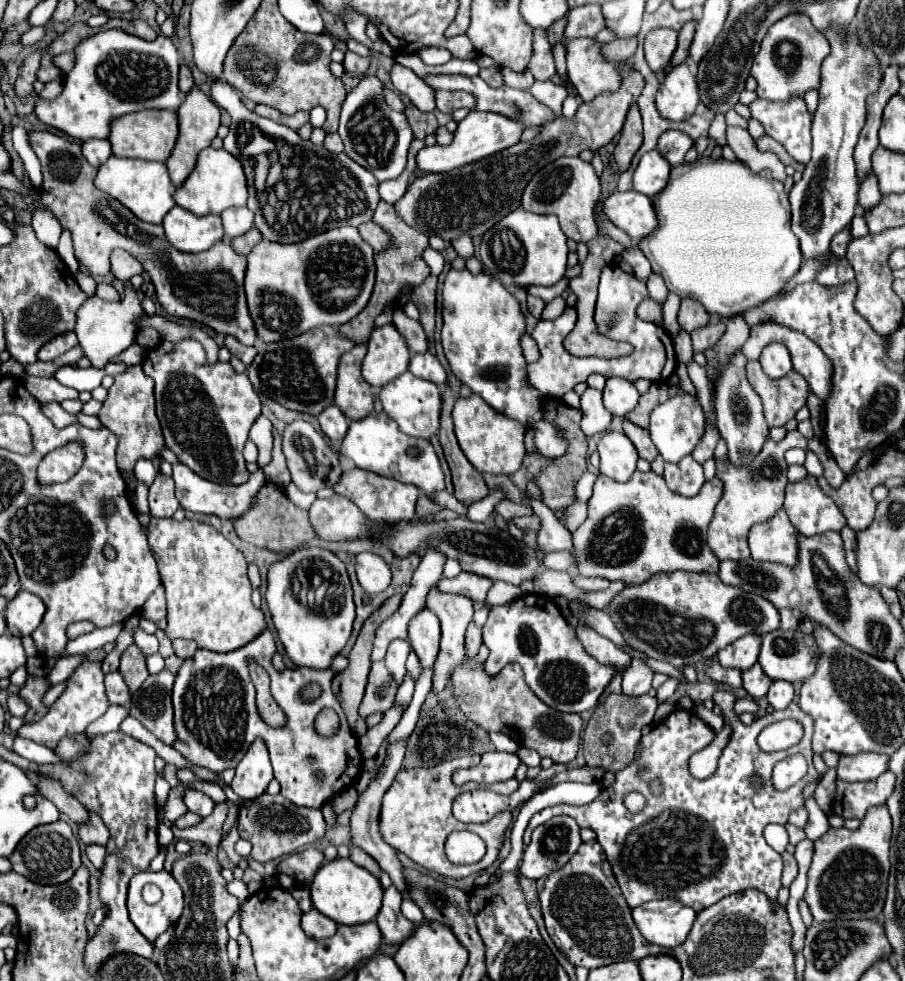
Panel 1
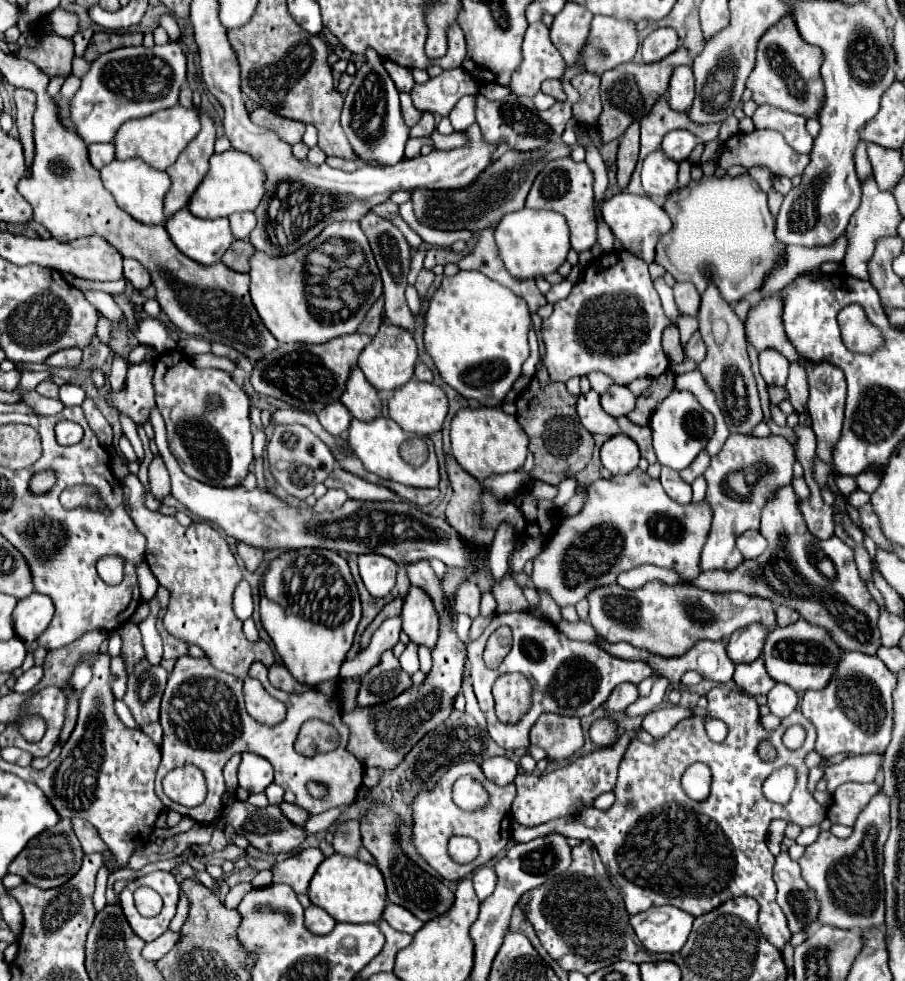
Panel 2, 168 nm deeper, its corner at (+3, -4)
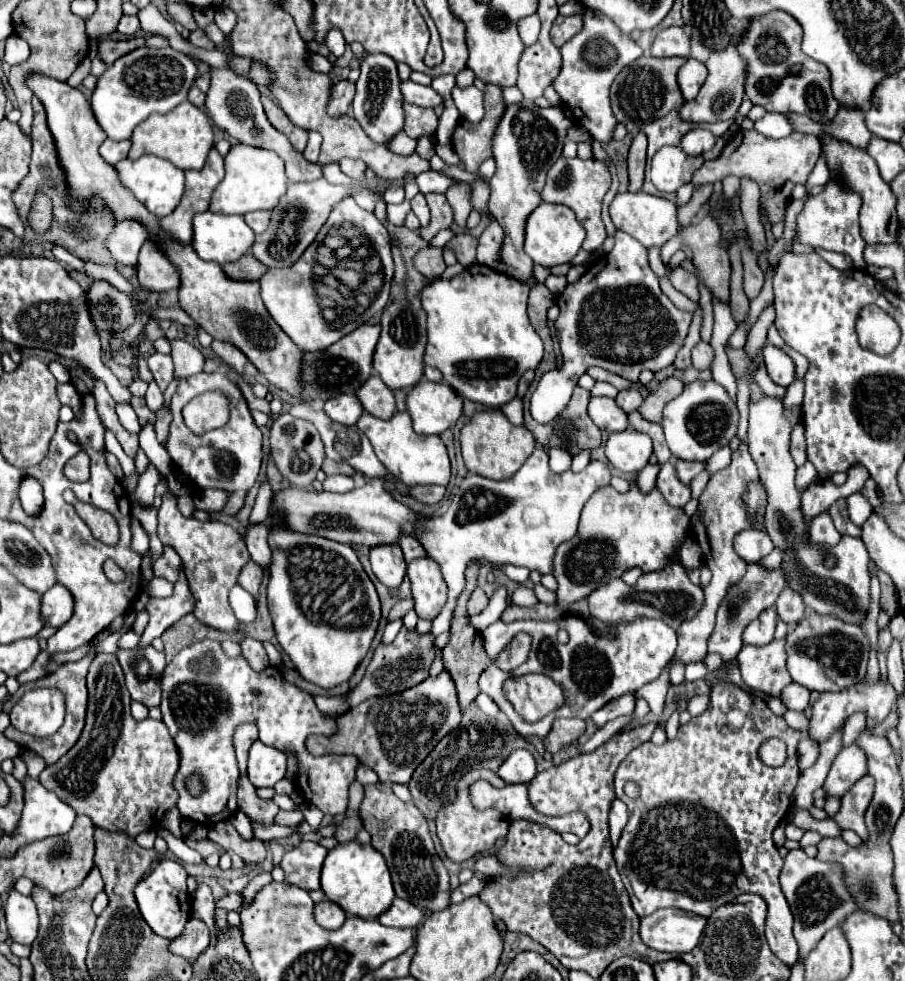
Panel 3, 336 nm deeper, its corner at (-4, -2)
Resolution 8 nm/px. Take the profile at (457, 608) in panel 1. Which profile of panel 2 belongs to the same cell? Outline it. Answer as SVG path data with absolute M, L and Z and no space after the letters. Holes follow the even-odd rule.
M418 560L414 564L406 564L406 574L414 586L426 590L440 614L440 638L432 650L432 670L428 672L422 686L410 686L400 696L374 704L374 706L356 706L352 712L342 714L342 722L350 730L350 740L346 750L358 758L364 768L376 766L380 770L394 770L404 756L418 744L430 730L448 720L454 710L454 698L462 692L462 664L466 662L466 644L456 636L454 622L448 616L446 602L442 598L440 578L434 576L428 560Z

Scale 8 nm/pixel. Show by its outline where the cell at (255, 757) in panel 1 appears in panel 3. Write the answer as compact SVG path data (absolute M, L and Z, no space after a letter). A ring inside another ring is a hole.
M253 742L249 750L249 780L253 786L275 786L281 778L285 778L287 758L281 750L265 746L263 742Z

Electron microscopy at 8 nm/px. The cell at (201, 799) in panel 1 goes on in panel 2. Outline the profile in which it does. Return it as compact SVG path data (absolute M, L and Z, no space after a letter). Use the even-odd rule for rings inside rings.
M180 656L176 660L174 670L168 674L168 686L164 690L162 706L160 706L160 724L164 728L164 738L162 738L162 762L160 762L160 768L158 768L155 778L155 792L163 804L168 808L180 810L182 816L190 816L198 824L212 824L216 818L220 818L220 814L224 810L224 804L222 804L222 796L226 792L226 784L222 778L224 764L236 752L240 752L240 754L254 752L254 754L260 754L266 760L270 760L270 764L274 766L274 772L276 772L274 782L286 790L286 796L284 796L286 802L298 804L312 816L322 814L330 808L352 806L358 796L356 792L362 784L364 768L362 768L362 764L358 764L358 760L354 756L350 756L346 752L348 732L346 732L346 726L340 722L340 712L330 708L330 704L328 704L330 698L322 696L320 692L314 692L314 690L308 690L304 694L286 694L286 692L274 688L268 682L268 668L262 662L254 662L248 670L248 676L262 680L266 690L274 698L280 698L286 704L288 712L280 724L266 726L266 724L260 724L258 720L254 720L244 708L242 680L234 678L234 674L216 670L206 656L204 658ZM310 718L320 718L338 730L340 744L336 750L326 752L326 754L316 754L314 758L306 758L294 750L296 734L298 734L300 726ZM184 764L198 766L204 772L206 779L208 796L206 796L204 804L200 804L196 808L180 806L180 804L168 800L166 794L162 792L162 778L166 776L166 772L170 772L178 766L184 766ZM308 782L324 784L328 788L326 794L322 798L310 796L310 792L306 788Z

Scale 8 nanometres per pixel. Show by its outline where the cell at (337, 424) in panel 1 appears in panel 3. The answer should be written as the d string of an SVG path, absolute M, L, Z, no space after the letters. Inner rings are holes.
M341 394L339 398L331 398L325 402L325 414L333 418L333 422L343 426L353 426L363 414L361 402L351 394Z

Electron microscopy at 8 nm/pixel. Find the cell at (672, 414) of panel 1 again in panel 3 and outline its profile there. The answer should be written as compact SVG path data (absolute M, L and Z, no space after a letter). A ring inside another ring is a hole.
M695 380L685 386L685 390L673 398L663 412L663 432L671 454L679 460L709 460L721 446L727 446L737 434L739 412L729 400L727 392L715 380Z

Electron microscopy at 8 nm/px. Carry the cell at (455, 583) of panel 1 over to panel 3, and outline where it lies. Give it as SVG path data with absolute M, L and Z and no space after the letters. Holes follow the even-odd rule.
M475 588L473 594L471 594L471 598L469 598L469 602L467 602L467 612L469 612L469 616L481 614L481 612L487 608L487 604L489 604L487 594L485 594L481 588Z

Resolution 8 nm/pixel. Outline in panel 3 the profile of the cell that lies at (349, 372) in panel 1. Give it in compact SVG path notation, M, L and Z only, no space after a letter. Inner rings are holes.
M371 374L367 382L357 390L357 398L363 404L365 412L375 418L391 418L395 412L393 392L377 374Z

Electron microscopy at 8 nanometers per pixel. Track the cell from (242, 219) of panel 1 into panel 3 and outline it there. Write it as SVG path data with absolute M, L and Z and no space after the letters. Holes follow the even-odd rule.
M253 212L253 214L245 214L243 218L245 218L247 226L249 226L255 234L261 234L263 230L267 230L271 214L269 214L269 212Z

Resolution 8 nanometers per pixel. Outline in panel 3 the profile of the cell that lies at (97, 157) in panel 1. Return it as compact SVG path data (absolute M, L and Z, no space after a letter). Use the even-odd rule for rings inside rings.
M105 140L101 144L101 156L105 158L105 162L109 162L111 166L115 166L119 160L123 160L127 156L131 148L131 142L129 140L121 140L121 142L115 142L115 140Z

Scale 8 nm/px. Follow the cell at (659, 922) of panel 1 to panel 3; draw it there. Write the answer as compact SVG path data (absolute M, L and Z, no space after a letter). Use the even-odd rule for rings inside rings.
M665 908L641 918L641 940L659 952L685 954L691 952L705 928L707 920L693 912Z

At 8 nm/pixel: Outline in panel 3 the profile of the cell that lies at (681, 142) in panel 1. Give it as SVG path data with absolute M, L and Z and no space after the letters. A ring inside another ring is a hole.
M695 128L695 130L689 130L689 134L685 134L681 138L679 148L685 150L687 154L691 154L691 156L697 156L697 154L707 152L713 144L715 144L715 136L709 130Z

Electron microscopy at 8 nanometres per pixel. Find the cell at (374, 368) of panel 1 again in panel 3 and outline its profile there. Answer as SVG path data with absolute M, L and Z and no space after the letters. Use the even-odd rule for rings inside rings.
M395 300L381 316L381 338L375 348L373 368L381 380L391 388L413 388L423 376L423 352L427 346L425 312L419 300Z

